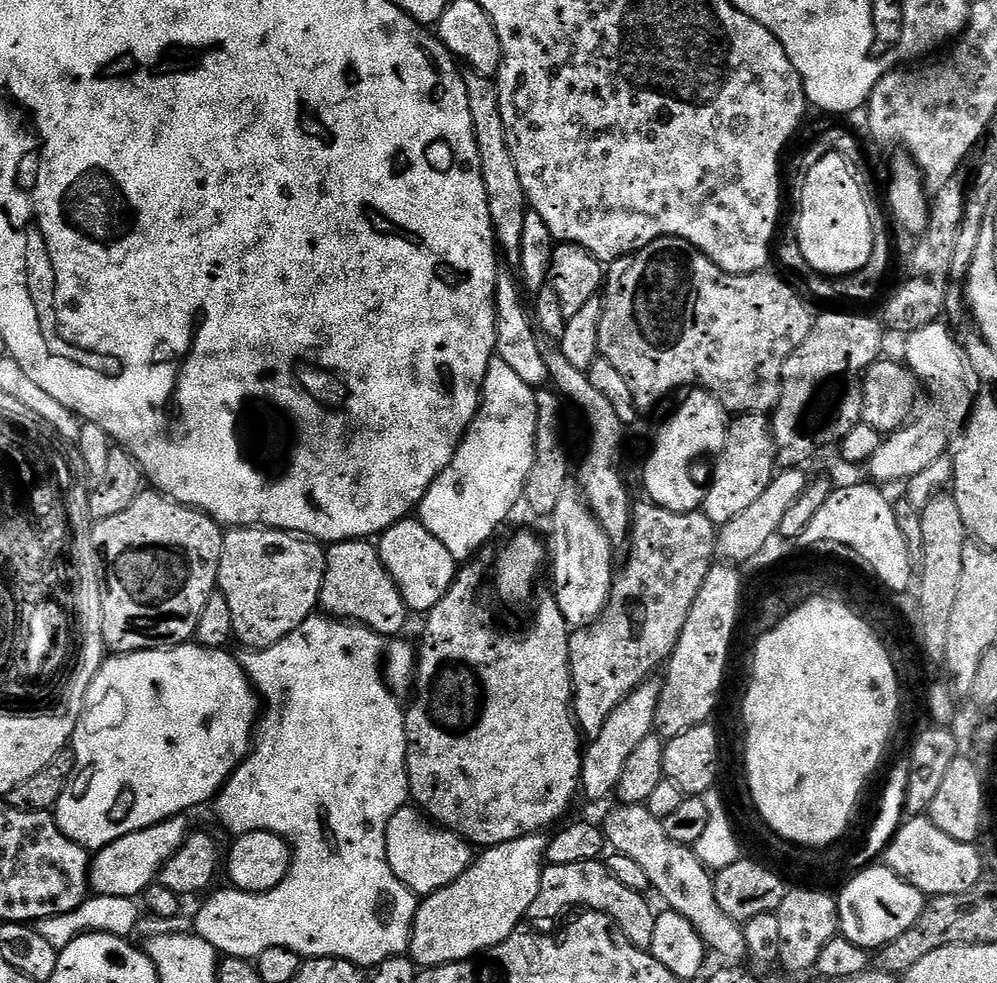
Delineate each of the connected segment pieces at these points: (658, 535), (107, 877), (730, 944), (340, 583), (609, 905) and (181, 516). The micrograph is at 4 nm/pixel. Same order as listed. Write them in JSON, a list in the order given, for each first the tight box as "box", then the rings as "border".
[{"box":[572,502,718,738],"border":[[[651,502],[643,503],[633,503],[632,531],[626,545],[628,561],[621,572],[619,569],[615,573],[612,597],[603,615],[588,628],[572,632],[572,710],[581,733],[588,738],[598,735],[619,704],[649,679],[655,668],[663,669],[672,659],[686,618],[698,598],[698,590],[702,590],[702,582],[706,582],[706,574],[718,556],[718,528],[703,511],[675,512]]]},{"box":[89,817,190,897],"border":[[[172,817],[154,827],[124,835],[93,857],[89,887],[95,895],[108,897],[141,897],[157,881],[166,861],[179,850],[190,834],[185,817]]]},{"box":[602,806,748,962],"border":[[[616,806],[602,820],[607,847],[613,853],[631,858],[642,866],[650,878],[654,892],[665,900],[667,907],[686,918],[696,927],[707,947],[717,952],[724,962],[740,962],[748,955],[741,921],[730,918],[716,901],[716,881],[713,873],[704,867],[695,851],[687,844],[674,842],[666,834],[664,821],[654,818],[646,806]]]},{"box":[320,540,410,638],"border":[[[344,540],[327,549],[320,608],[335,619],[363,624],[385,638],[399,637],[410,617],[410,609],[382,562],[379,547],[368,540]]]},{"box":[527,862,657,949],"border":[[[570,862],[569,864],[548,864],[542,874],[542,882],[538,886],[538,898],[530,906],[527,919],[556,920],[567,914],[571,908],[601,912],[606,914],[626,934],[626,938],[635,948],[651,949],[654,942],[654,930],[657,909],[648,905],[649,897],[643,892],[630,890],[630,886],[622,886],[618,878],[608,869],[607,863]]]},{"box":[93,490,224,654],"border":[[[145,490],[122,512],[105,520],[96,520],[93,541],[102,550],[103,606],[102,634],[112,654],[145,652],[159,648],[177,648],[196,635],[198,620],[206,604],[217,591],[224,532],[205,512],[177,504],[155,490]]]}]

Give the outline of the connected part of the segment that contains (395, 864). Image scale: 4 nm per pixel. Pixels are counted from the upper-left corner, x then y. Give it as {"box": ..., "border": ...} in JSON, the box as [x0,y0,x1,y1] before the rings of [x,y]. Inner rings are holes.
{"box":[386,806,474,898],"border":[[[412,806],[400,808],[398,814],[394,814],[388,827],[386,852],[396,877],[420,898],[460,879],[474,859],[473,845],[456,833],[449,832],[447,828],[437,826],[427,815]]]}

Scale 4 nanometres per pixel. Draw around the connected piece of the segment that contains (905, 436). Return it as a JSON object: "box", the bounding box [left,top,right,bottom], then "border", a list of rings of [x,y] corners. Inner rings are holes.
{"box":[870,322,974,482],"border":[[[944,322],[931,324],[911,333],[907,340],[907,371],[915,379],[917,376],[928,387],[928,392],[932,395],[932,405],[909,428],[894,433],[885,444],[877,447],[870,458],[873,476],[871,479],[876,482],[884,482],[880,480],[907,482],[922,470],[926,470],[926,466],[941,459],[947,453],[944,451],[948,448],[948,439],[951,438],[952,432],[961,431],[972,410],[974,392],[973,389],[968,389],[968,380],[964,377],[966,352],[962,344],[960,348],[959,342],[948,333]]]}

